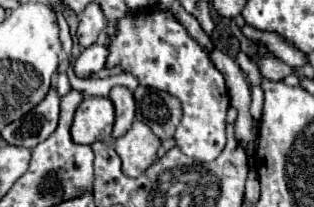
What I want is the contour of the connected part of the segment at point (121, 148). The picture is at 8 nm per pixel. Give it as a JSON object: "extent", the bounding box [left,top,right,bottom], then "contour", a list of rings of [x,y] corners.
{"extent":[114,121,160,177],"contour":[[[136,121],[122,139],[114,141],[114,151],[120,155],[122,171],[128,177],[142,175],[156,161],[158,147],[160,139],[140,121]]]}

